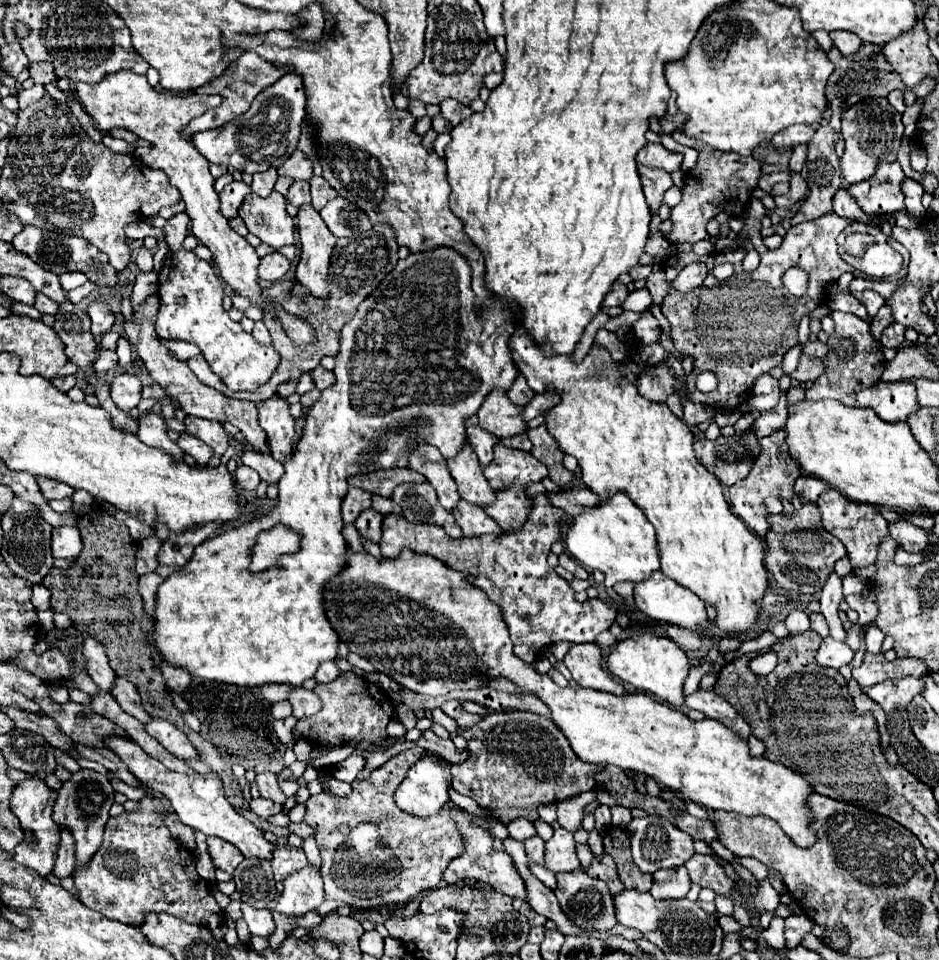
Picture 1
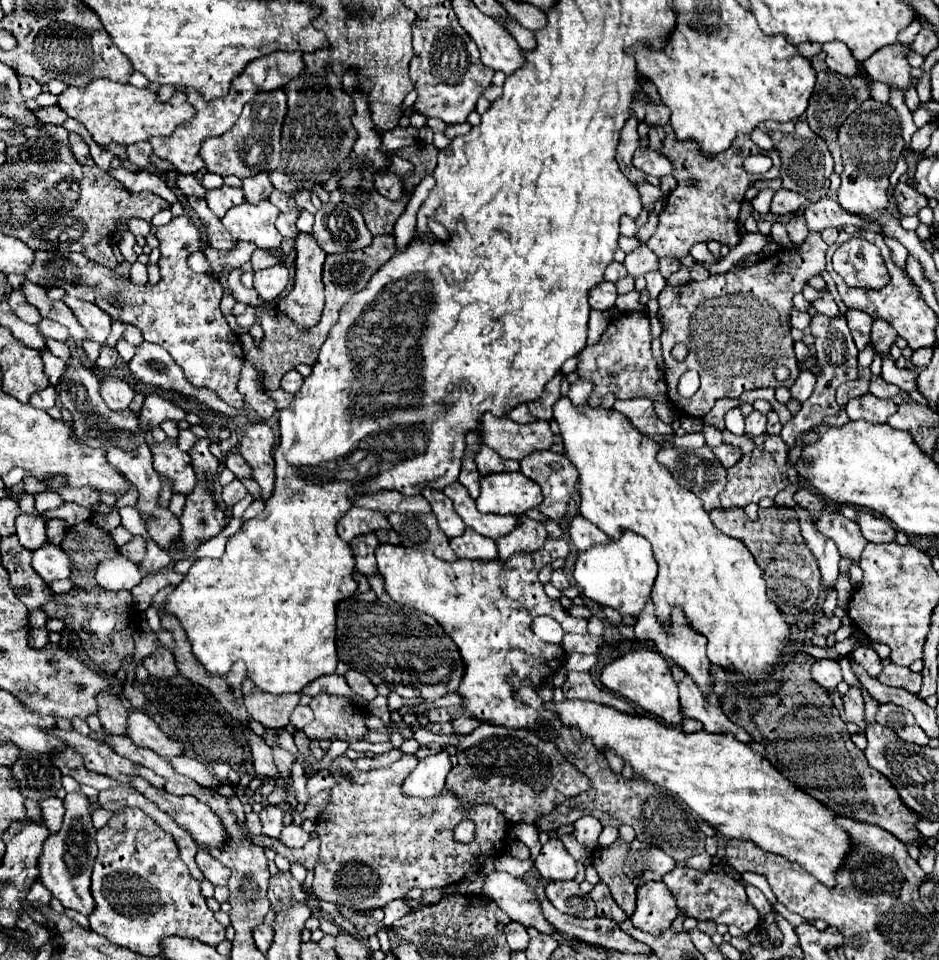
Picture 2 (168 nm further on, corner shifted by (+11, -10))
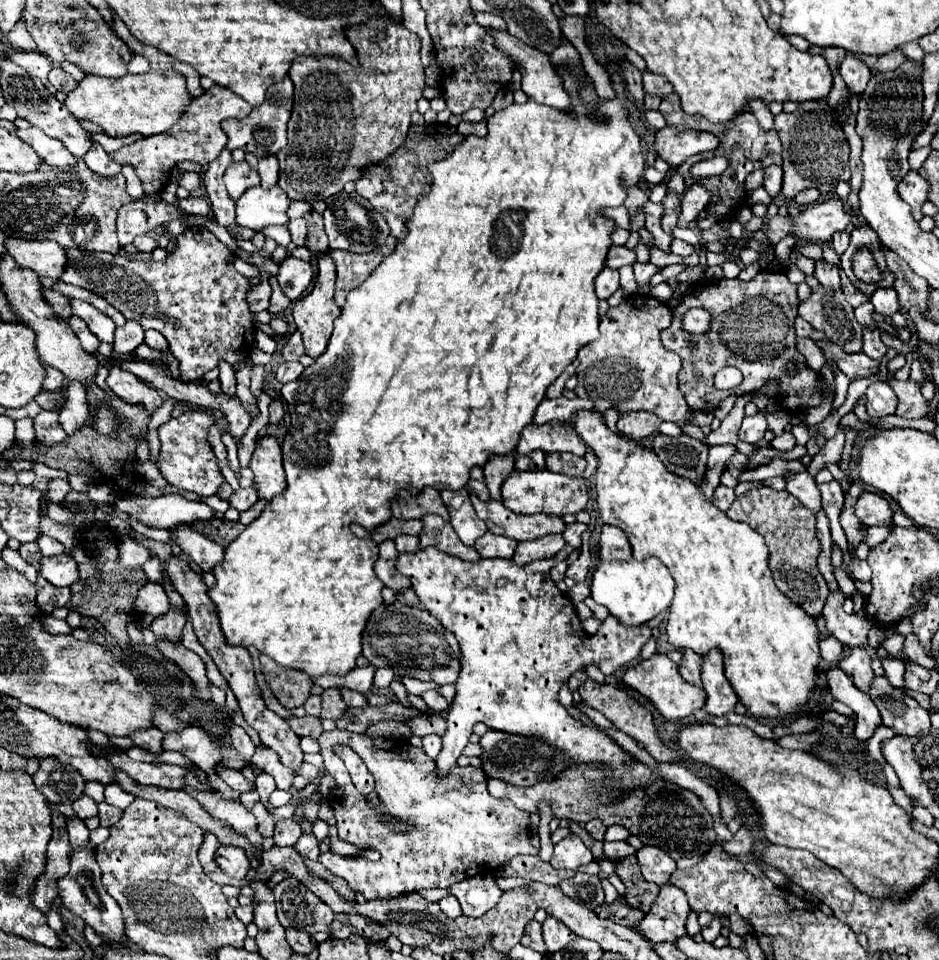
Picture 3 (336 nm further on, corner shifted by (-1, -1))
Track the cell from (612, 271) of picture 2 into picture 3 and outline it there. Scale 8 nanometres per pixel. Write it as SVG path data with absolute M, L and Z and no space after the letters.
M612 245L608 251L608 259L606 259L606 267L610 269L620 269L624 265L634 265L636 263L636 255L632 249L628 247L616 247Z

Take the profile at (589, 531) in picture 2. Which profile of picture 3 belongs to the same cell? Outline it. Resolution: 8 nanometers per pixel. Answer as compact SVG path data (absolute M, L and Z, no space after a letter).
M604 525L602 533L600 533L600 559L630 559L632 557L632 549L628 543L628 537L624 535L624 531L620 527L614 525Z

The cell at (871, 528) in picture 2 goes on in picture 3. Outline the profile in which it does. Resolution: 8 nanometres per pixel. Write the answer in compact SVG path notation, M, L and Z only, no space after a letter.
M864 491L860 495L858 503L856 503L856 515L866 527L872 527L872 525L892 523L894 511L892 511L890 503L882 495L872 493L872 491Z

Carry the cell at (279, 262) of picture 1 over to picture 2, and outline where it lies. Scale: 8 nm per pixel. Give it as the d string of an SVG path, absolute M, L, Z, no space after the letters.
M284 264L258 270L254 276L254 288L258 290L260 298L266 302L274 302L288 284L290 284L290 274Z

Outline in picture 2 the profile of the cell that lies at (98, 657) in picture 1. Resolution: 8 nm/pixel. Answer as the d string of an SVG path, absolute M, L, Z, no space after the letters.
M100 692L98 696L98 718L102 726L116 736L128 736L128 714L130 714L130 704L122 702L118 696L112 696L108 692Z

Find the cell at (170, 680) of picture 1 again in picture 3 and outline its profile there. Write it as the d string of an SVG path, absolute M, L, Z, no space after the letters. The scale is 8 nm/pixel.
M170 609L166 615L154 619L150 629L156 633L156 637L162 637L162 639L166 637L168 641L172 639L172 643L180 643L184 623L186 623L186 617L178 609Z

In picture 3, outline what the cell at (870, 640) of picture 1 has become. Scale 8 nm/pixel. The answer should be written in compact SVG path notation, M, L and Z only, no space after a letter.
M884 657L882 659L882 667L886 671L888 681L894 687L904 687L904 663L900 663L900 659L896 659L896 657Z

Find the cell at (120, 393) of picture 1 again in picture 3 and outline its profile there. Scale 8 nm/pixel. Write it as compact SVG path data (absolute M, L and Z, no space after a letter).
M116 365L110 367L110 375L106 379L106 385L120 399L124 399L128 403L142 403L144 407L148 407L148 411L154 411L162 403L156 389L148 387L136 375L132 375L130 371L124 371L122 367L116 367Z

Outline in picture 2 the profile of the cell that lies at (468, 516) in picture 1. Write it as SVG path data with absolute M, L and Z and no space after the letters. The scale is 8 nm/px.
M470 528L462 536L452 538L450 548L454 550L458 558L468 558L468 560L496 560L498 558L496 542L472 532Z

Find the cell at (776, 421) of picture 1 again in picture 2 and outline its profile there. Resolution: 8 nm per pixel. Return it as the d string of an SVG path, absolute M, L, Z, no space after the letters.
M720 444L720 446L712 448L712 452L716 452L716 458L724 464L724 468L732 468L742 458L740 450L734 448L732 444Z

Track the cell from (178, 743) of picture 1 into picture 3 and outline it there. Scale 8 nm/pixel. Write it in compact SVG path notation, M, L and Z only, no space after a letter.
M218 763L218 765L216 765L216 775L218 775L228 787L232 787L232 789L238 791L238 793L244 793L244 791L250 791L250 789L252 789L252 783L246 781L246 777L244 777L238 769L230 769L230 767Z

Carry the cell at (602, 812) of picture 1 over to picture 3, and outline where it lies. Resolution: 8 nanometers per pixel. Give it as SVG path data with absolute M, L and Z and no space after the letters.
M590 819L584 827L586 827L586 831L594 837L594 839L598 839L598 841L604 841L604 833L606 833L606 825L604 823L600 823L602 819Z

